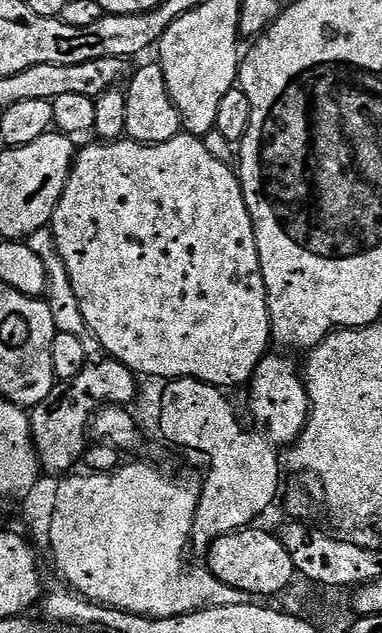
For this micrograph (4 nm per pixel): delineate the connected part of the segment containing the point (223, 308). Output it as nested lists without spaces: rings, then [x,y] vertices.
[[[181,134],[161,144],[139,144],[127,138],[95,143],[77,151],[66,190],[54,210],[50,225],[58,254],[62,254],[62,262],[66,262],[74,294],[78,294],[78,306],[82,310],[82,318],[86,318],[87,331],[94,333],[101,349],[111,359],[122,362],[141,377],[164,376],[165,381],[170,381],[191,376],[194,380],[212,384],[221,390],[236,388],[239,384],[247,385],[256,373],[256,367],[269,355],[272,320],[268,317],[268,295],[260,269],[254,226],[244,201],[244,192],[240,188],[239,175],[229,165],[214,158],[214,154],[206,150],[201,137],[191,134]]]

